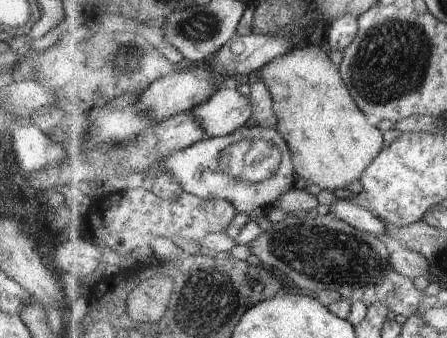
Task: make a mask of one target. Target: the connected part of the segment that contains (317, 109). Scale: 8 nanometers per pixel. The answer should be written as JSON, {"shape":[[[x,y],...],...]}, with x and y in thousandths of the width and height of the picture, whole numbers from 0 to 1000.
{"shape":[[[707,133],[653,145],[564,219],[553,240],[568,237],[586,240],[606,272],[611,328],[622,340],[617,382],[626,388],[653,447],[662,515],[680,527],[685,541],[711,547],[723,562],[767,559],[787,536],[805,536],[837,482],[837,470],[843,470],[864,435],[859,393],[843,373],[834,373],[805,325],[781,257],[765,234],[763,210],[743,186],[736,154],[725,145]]]}

